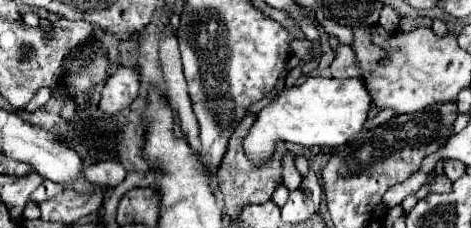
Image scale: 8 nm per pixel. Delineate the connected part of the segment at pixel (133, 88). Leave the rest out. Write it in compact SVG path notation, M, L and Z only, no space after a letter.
M118 67L116 73L108 77L108 81L102 89L98 111L104 117L118 115L122 109L126 109L136 99L138 87L140 87L140 77L138 77L136 69Z

